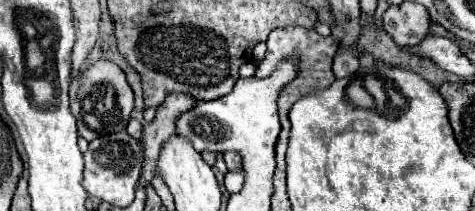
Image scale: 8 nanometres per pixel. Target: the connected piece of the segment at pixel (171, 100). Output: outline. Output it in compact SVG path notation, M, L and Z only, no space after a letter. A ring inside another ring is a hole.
M172 94L166 96L164 104L156 108L156 118L144 126L142 132L142 144L144 144L144 168L142 168L142 176L140 176L140 184L142 188L150 186L154 174L156 174L156 160L158 160L158 152L164 144L164 140L168 136L172 136L176 120L180 116L180 112L188 112L196 106L196 100L192 100L192 96L186 94Z

